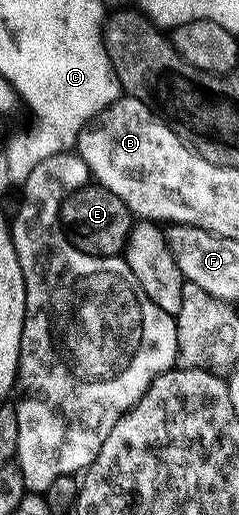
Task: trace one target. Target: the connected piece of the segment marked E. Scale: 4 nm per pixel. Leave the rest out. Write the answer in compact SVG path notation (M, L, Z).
M88 183L67 194L60 205L58 218L65 237L78 251L95 257L114 257L125 252L128 235L134 224L134 214L114 191L99 183Z

